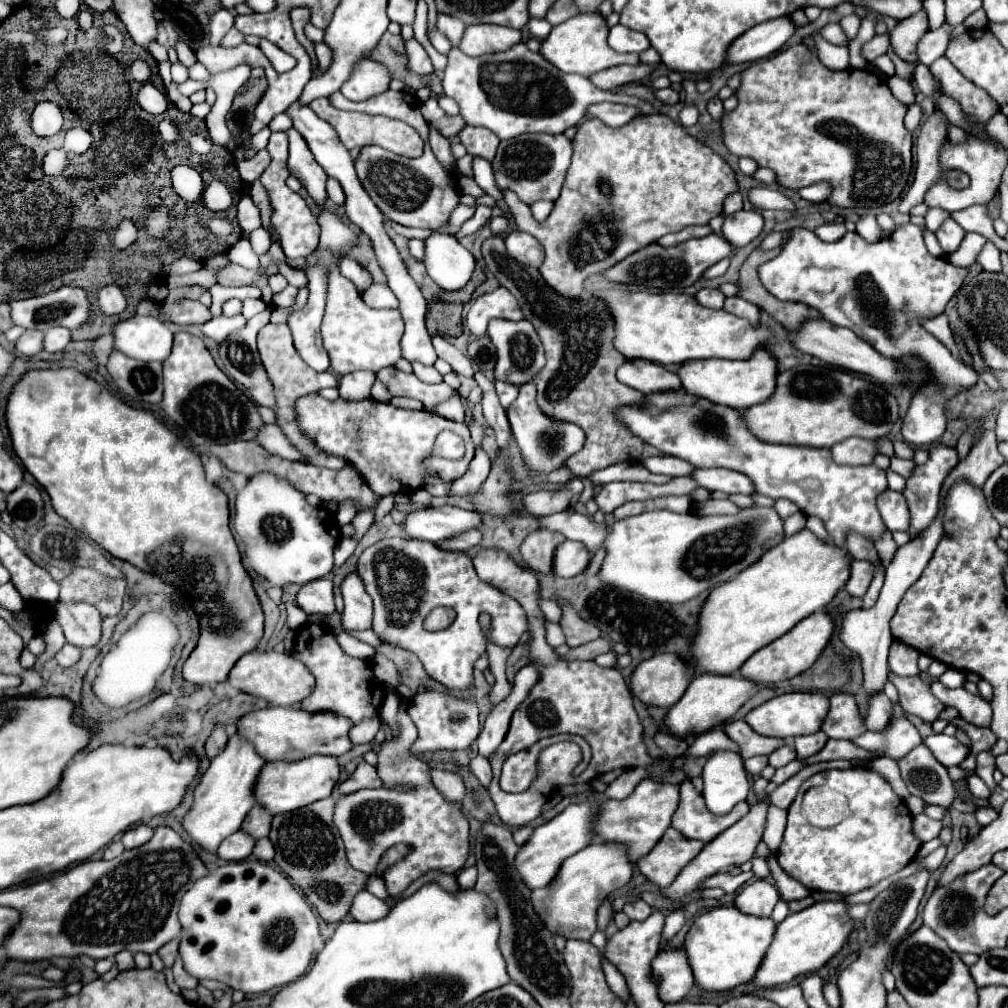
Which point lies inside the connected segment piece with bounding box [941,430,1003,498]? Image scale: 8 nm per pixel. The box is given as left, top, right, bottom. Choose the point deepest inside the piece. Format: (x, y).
(984, 457)

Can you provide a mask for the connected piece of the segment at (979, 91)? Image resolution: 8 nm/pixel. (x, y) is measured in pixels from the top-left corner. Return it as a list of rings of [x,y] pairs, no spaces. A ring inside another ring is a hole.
[[[947,58],[935,60],[929,70],[941,82],[943,92],[955,98],[961,104],[963,112],[973,120],[987,124],[989,118],[999,112],[997,102],[983,88],[977,88],[973,82],[969,82],[951,62],[947,62]]]

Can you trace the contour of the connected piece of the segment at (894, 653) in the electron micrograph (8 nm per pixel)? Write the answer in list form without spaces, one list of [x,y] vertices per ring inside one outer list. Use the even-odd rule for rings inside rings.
[[[895,640],[891,644],[891,652],[889,652],[889,670],[893,670],[893,674],[897,674],[897,676],[919,674],[917,658],[919,658],[919,652],[915,648]]]

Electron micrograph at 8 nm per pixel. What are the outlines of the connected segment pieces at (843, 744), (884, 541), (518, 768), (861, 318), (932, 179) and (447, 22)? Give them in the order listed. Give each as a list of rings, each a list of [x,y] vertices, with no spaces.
[[[827,740],[827,744],[823,746],[823,750],[819,750],[817,754],[809,756],[803,760],[803,764],[815,764],[815,762],[823,762],[823,760],[867,760],[867,750],[853,746],[849,740]]]
[[[887,530],[881,538],[877,538],[877,540],[873,542],[873,546],[875,546],[875,550],[879,552],[879,556],[883,558],[883,566],[889,566],[889,562],[891,562],[891,558],[893,558],[893,554],[895,554],[895,550],[897,550],[897,544],[893,542],[891,532]]]
[[[557,734],[557,736],[549,736],[549,738],[541,738],[539,742],[535,742],[533,746],[517,752],[517,754],[511,754],[507,756],[505,764],[503,764],[503,772],[501,772],[501,780],[499,780],[499,786],[501,790],[505,792],[523,792],[527,784],[531,782],[537,776],[537,758],[539,752],[545,748],[545,746],[551,746],[555,742],[563,742],[563,740],[571,740],[575,744],[581,746],[581,752],[583,752],[583,760],[581,764],[573,770],[575,776],[579,776],[587,766],[589,766],[589,760],[591,760],[591,748],[589,744],[581,738],[581,736],[575,736],[575,734]]]
[[[905,224],[897,228],[887,240],[877,244],[867,244],[857,236],[857,232],[847,232],[837,242],[823,242],[807,228],[793,228],[791,238],[783,246],[781,254],[759,268],[759,278],[769,294],[783,302],[801,302],[813,310],[817,310],[825,320],[835,326],[843,326],[853,330],[859,338],[869,342],[879,354],[901,360],[905,356],[917,356],[927,364],[927,382],[923,382],[917,392],[911,396],[911,404],[907,416],[903,418],[903,438],[913,446],[931,446],[945,432],[945,406],[947,402],[963,390],[975,386],[979,374],[957,360],[949,348],[939,342],[931,332],[923,328],[923,320],[935,318],[941,314],[951,300],[951,296],[961,288],[963,278],[967,276],[967,268],[957,268],[945,258],[935,258],[927,252],[923,242],[923,230],[915,224]]]
[[[935,110],[935,112],[925,120],[925,124],[921,126],[921,132],[919,132],[919,138],[917,138],[916,144],[917,161],[915,180],[913,180],[909,192],[905,194],[905,198],[901,200],[899,212],[909,214],[913,206],[921,204],[923,198],[925,198],[925,194],[927,194],[927,191],[937,180],[947,180],[947,184],[949,184],[951,188],[967,188],[967,186],[969,186],[969,176],[967,176],[965,172],[959,172],[959,170],[947,170],[947,172],[945,172],[945,170],[941,170],[941,166],[939,166],[940,148],[943,142],[948,138],[947,126],[949,126],[949,122],[947,122],[947,118],[945,118],[945,114],[943,114],[941,110]]]
[[[439,14],[439,16],[437,16],[437,28],[439,28],[445,36],[449,36],[449,40],[451,40],[453,46],[457,46],[457,44],[459,44],[459,38],[463,36],[465,24],[463,24],[459,18],[455,18],[455,16]]]

